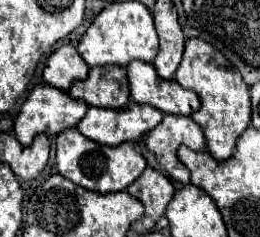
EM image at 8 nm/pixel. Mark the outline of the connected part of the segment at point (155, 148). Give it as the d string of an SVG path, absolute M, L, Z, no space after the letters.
M165 115L163 121L145 135L149 165L167 175L175 187L185 187L189 183L189 169L177 159L177 149L181 145L193 151L205 151L203 131L191 117Z

